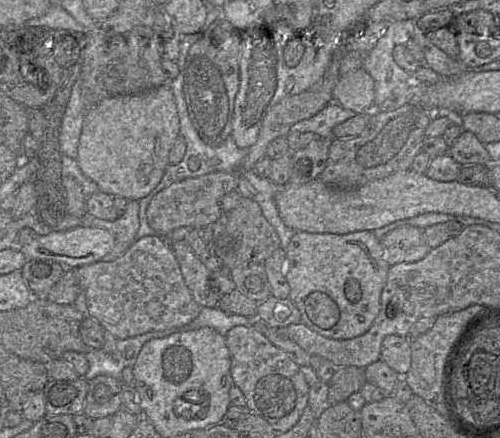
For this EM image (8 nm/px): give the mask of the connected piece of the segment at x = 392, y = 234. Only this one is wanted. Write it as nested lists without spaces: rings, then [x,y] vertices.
[[[403,225],[391,230],[381,239],[390,266],[402,262],[417,262],[426,256],[431,249],[422,233],[422,228]]]

